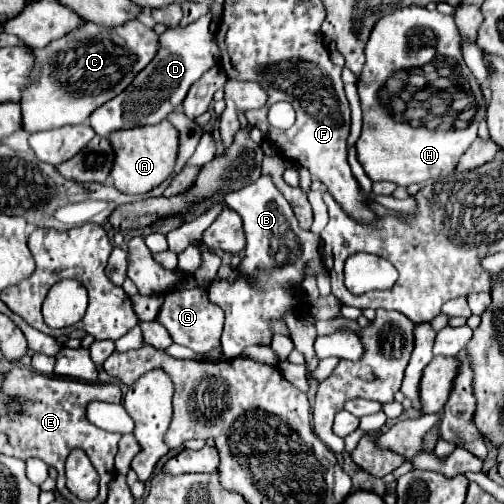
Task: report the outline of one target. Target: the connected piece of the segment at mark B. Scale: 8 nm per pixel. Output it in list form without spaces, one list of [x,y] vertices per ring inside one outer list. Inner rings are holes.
[[[261,176],[257,182],[225,194],[225,202],[243,218],[247,248],[235,282],[213,282],[209,286],[209,300],[225,312],[225,330],[221,336],[223,354],[237,358],[247,346],[269,346],[273,340],[271,322],[283,322],[287,312],[303,308],[299,288],[305,278],[307,262],[321,252],[321,238],[311,230],[301,230],[289,202],[269,176]]]

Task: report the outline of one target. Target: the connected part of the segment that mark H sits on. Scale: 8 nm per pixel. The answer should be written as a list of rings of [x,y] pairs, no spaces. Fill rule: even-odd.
[[[409,6],[395,10],[393,14],[381,18],[365,46],[367,62],[357,78],[357,90],[361,98],[361,110],[363,110],[363,130],[357,140],[357,160],[361,162],[365,174],[373,182],[393,182],[397,186],[409,186],[413,182],[427,182],[441,178],[457,168],[459,158],[463,152],[473,144],[477,138],[477,124],[485,118],[487,104],[481,96],[481,90],[469,72],[469,68],[463,62],[461,56],[461,44],[459,44],[459,32],[453,22],[453,16],[443,16],[437,10],[429,12],[421,6]],[[433,62],[433,72],[437,72],[439,80],[437,84],[431,84],[423,74],[425,66]],[[427,94],[435,94],[445,98],[445,106],[425,108]],[[391,96],[399,96],[399,106],[391,106]]]

